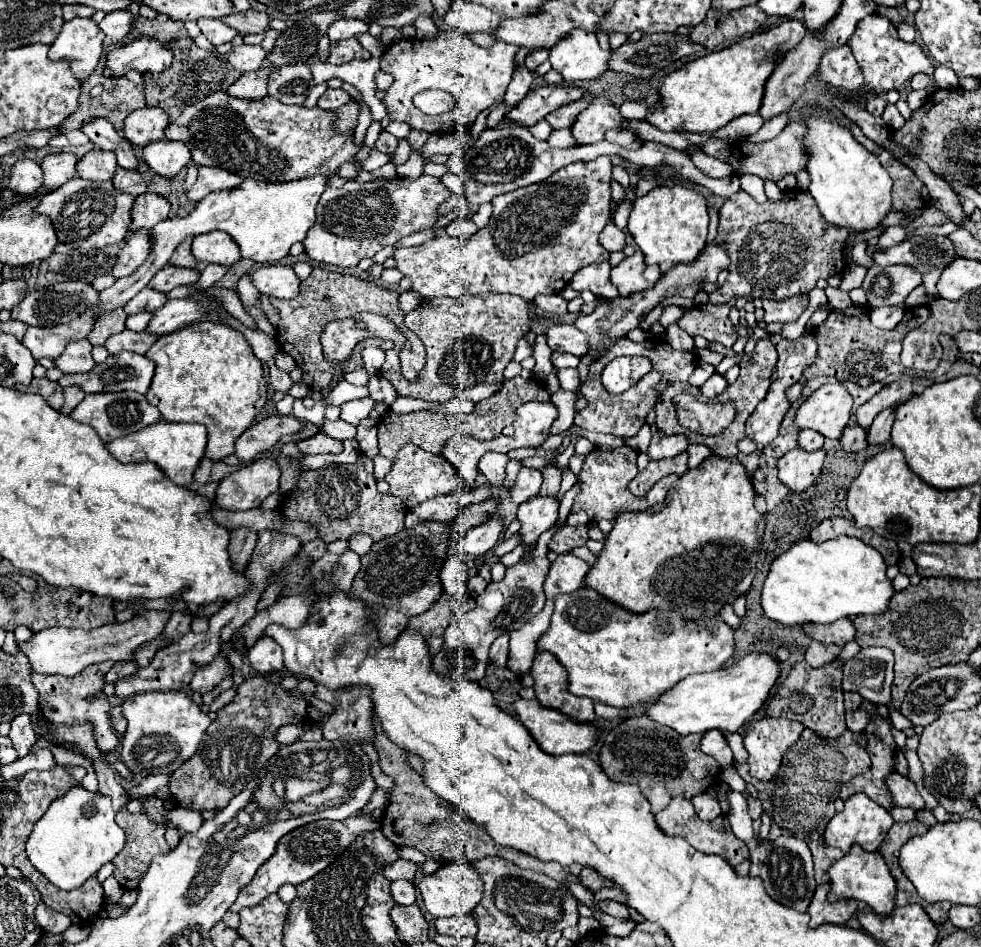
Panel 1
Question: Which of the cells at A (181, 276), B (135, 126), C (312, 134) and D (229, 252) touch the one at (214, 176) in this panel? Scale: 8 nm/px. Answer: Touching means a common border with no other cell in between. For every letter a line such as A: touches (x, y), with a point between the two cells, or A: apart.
A: apart
B: apart
C: touches (223, 169)
D: apart

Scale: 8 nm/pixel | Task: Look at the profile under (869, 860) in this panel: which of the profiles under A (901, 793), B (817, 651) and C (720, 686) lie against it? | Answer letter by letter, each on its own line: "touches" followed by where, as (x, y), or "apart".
A: apart
B: apart
C: apart

